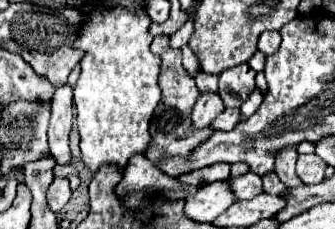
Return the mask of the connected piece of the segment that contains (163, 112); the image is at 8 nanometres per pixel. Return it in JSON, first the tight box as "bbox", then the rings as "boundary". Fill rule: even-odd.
{"bbox":[148,36,212,164],"boundary":[[[156,36],[152,42],[152,52],[160,56],[162,60],[162,72],[160,72],[160,88],[162,88],[162,102],[156,106],[154,116],[150,120],[150,134],[152,134],[152,142],[148,146],[148,160],[152,164],[160,164],[162,158],[170,158],[170,156],[190,156],[190,152],[194,152],[196,146],[204,144],[210,136],[212,136],[212,128],[194,128],[190,114],[192,108],[200,96],[200,90],[194,82],[194,78],[184,70],[182,66],[182,52],[180,50],[172,50],[170,48],[170,36]]]}

